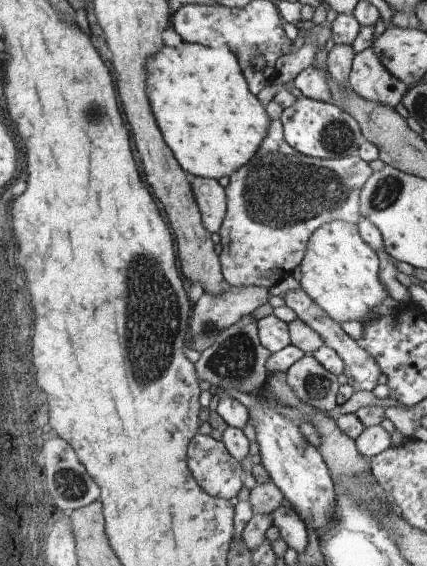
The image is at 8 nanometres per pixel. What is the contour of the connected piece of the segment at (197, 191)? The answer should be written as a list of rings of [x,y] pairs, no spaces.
[[[194,176],[192,188],[206,229],[218,233],[227,212],[225,187],[217,179]]]

